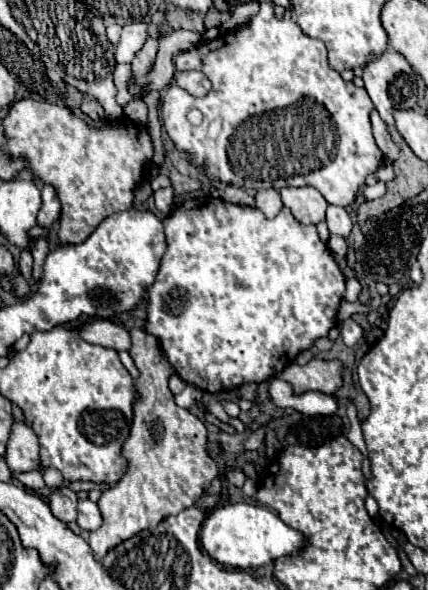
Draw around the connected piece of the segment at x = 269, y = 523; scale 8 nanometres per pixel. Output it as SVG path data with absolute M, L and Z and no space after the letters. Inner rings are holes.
M221 503L217 505L201 525L201 545L209 553L211 559L225 567L237 569L253 569L259 565L267 565L277 557L297 553L305 545L305 537L287 527L279 517L261 505L249 503Z

